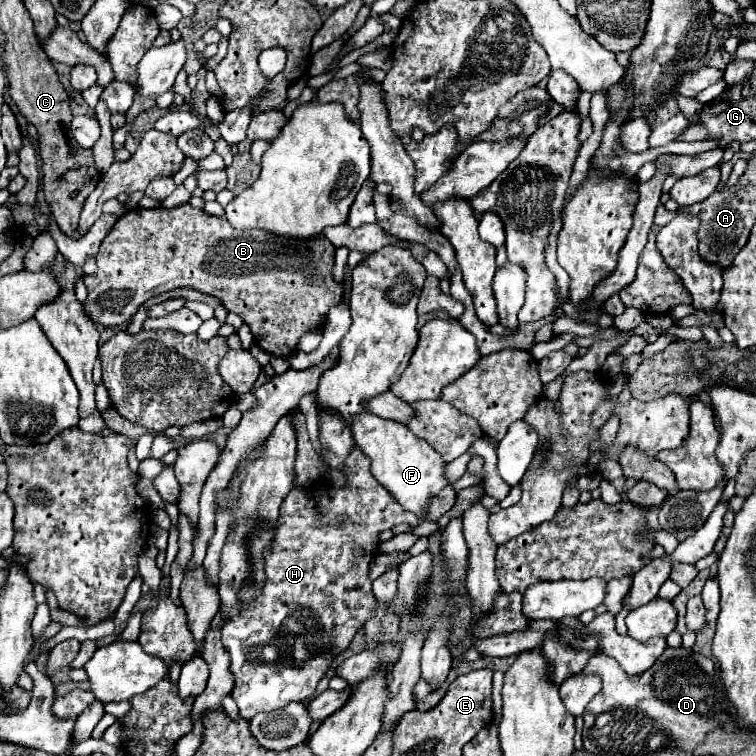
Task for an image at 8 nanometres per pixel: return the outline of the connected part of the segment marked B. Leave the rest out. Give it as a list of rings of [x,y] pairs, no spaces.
[[[182,204],[172,210],[132,208],[118,218],[118,222],[102,240],[100,252],[96,256],[98,274],[84,276],[88,298],[82,306],[94,324],[120,326],[128,322],[146,300],[172,288],[190,286],[216,296],[220,304],[236,312],[250,326],[250,332],[262,350],[272,356],[286,358],[296,350],[298,338],[310,328],[320,328],[328,310],[342,300],[344,286],[332,278],[334,250],[336,248],[324,236],[304,242],[280,238],[260,230],[236,230],[224,216],[208,216],[204,210],[192,208],[190,204]]]

